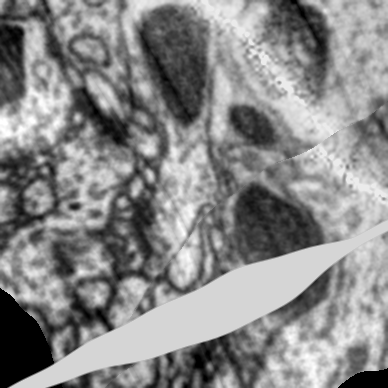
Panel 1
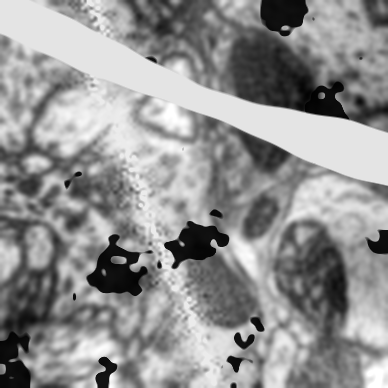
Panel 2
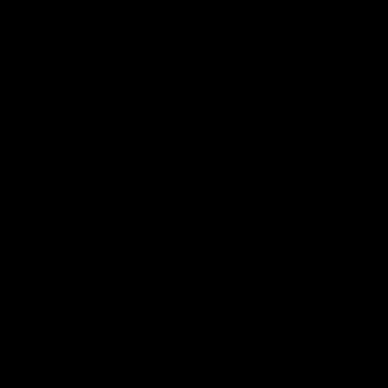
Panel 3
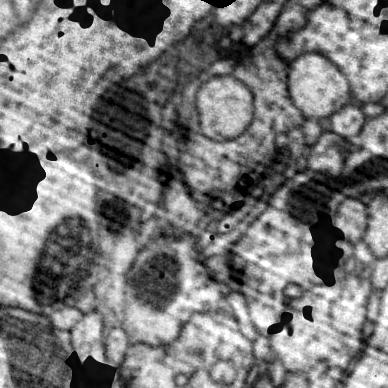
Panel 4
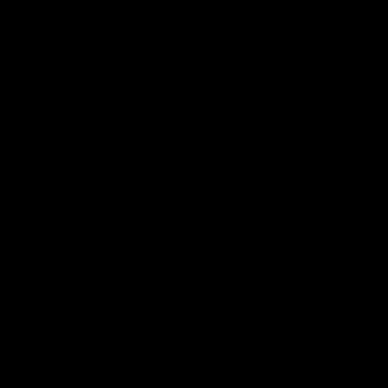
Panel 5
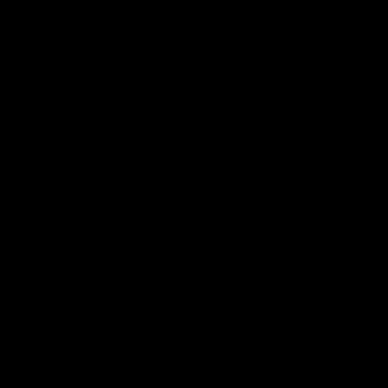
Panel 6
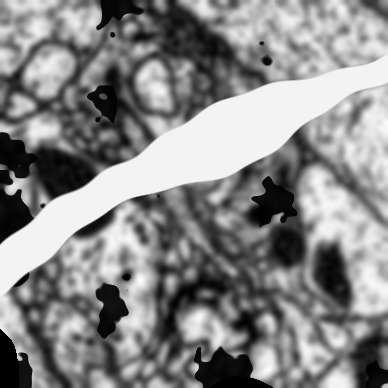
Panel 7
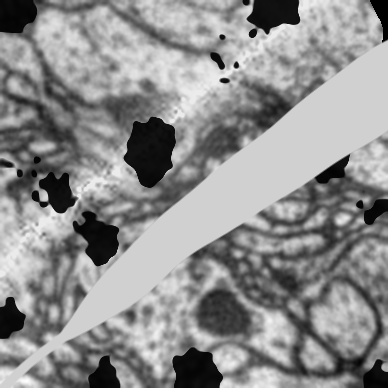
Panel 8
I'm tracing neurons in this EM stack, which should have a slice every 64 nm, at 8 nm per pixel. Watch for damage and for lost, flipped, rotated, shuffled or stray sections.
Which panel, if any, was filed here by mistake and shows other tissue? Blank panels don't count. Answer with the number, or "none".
none

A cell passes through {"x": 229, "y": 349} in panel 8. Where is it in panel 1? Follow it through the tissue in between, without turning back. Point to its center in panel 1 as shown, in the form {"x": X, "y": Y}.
{"x": 38, "y": 201}

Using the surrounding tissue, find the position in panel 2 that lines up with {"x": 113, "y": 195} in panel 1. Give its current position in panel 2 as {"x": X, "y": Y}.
{"x": 104, "y": 222}

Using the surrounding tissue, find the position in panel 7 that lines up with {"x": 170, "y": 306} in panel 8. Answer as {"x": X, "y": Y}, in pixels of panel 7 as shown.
{"x": 113, "y": 246}

